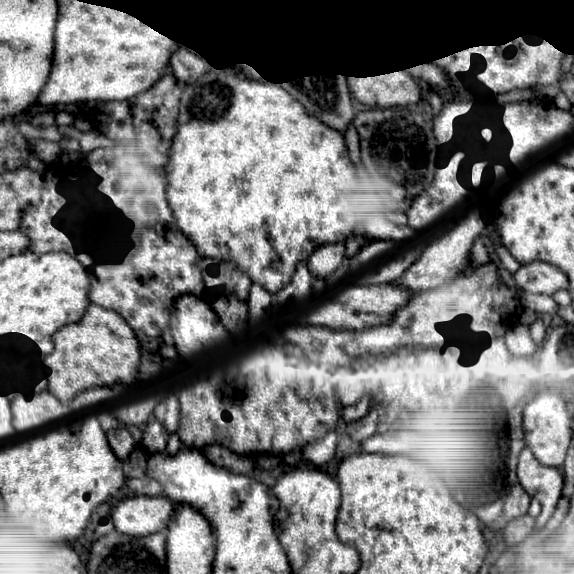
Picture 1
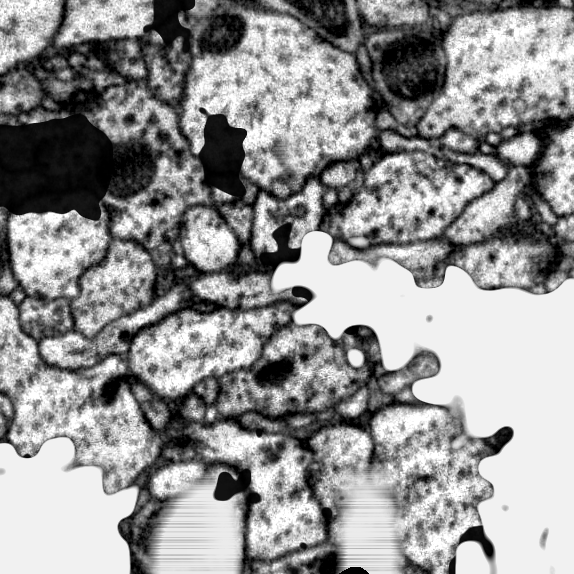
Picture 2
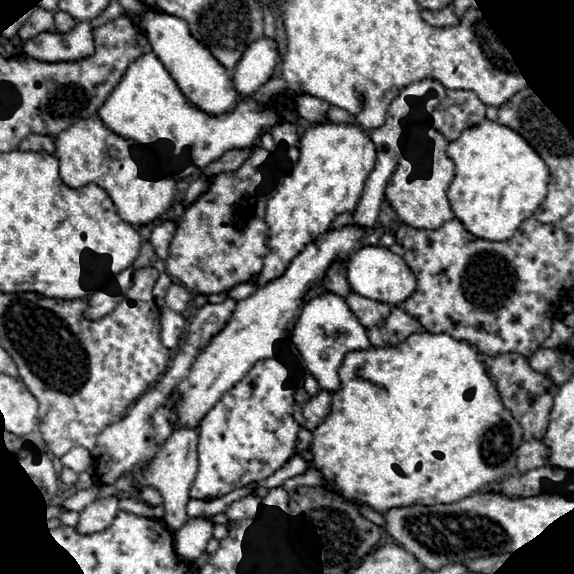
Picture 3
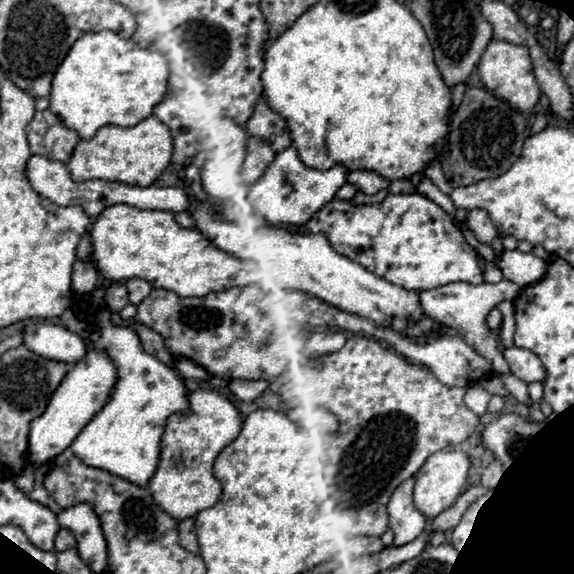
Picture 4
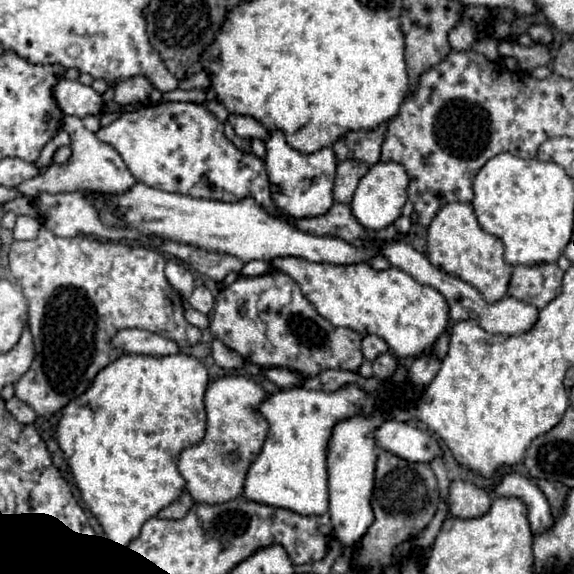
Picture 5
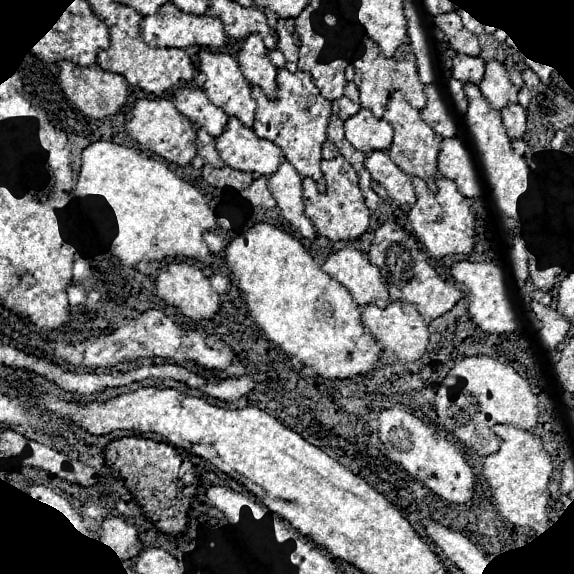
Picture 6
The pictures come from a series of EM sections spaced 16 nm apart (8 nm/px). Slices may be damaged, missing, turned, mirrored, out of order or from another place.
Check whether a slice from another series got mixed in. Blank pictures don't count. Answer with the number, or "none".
6

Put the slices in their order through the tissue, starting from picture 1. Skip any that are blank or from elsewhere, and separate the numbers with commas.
1, 2, 3, 4, 5

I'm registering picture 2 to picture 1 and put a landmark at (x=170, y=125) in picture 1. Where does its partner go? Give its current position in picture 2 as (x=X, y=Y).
(x=182, y=58)

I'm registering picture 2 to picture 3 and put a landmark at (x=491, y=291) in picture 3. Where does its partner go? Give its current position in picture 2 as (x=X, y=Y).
(x=130, y=156)

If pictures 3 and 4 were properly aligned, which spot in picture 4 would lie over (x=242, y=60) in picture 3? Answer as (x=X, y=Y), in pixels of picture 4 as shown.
(x=54, y=358)

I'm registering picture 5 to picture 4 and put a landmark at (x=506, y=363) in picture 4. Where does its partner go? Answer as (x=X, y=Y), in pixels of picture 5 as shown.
(x=26, y=182)

